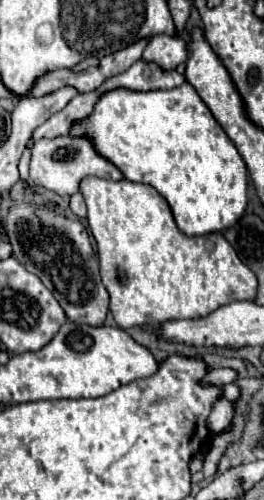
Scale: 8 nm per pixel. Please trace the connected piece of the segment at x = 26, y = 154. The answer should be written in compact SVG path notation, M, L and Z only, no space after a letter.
M30 139L19 161L18 170L20 174L20 179L22 181L26 181L29 179L29 162L30 162L31 150L33 145L34 143Z

